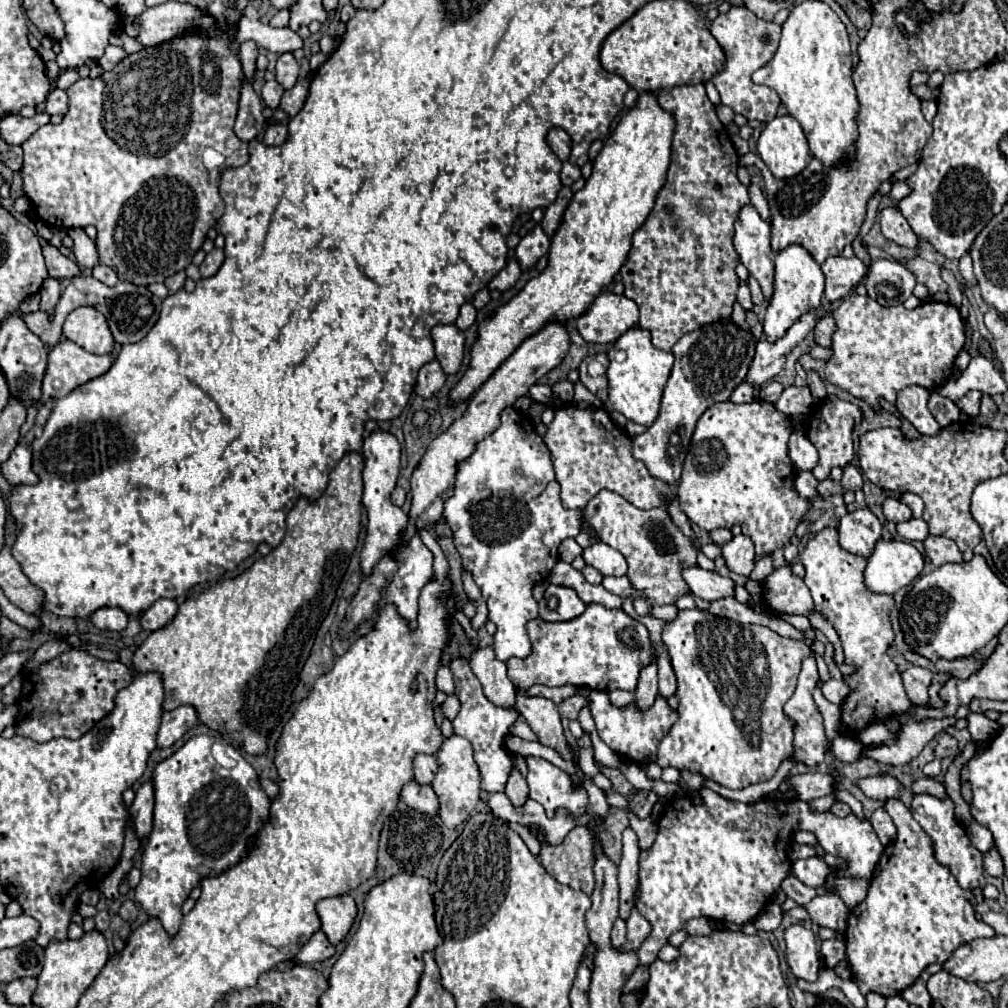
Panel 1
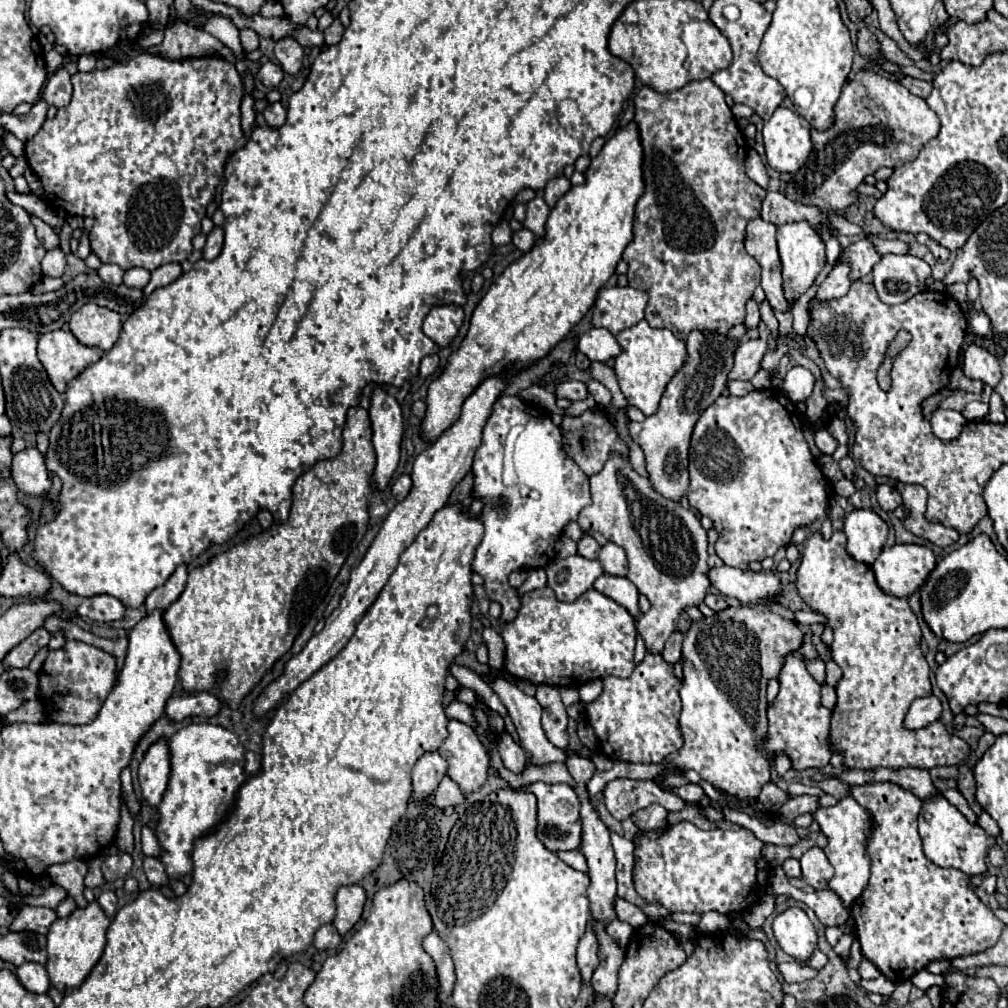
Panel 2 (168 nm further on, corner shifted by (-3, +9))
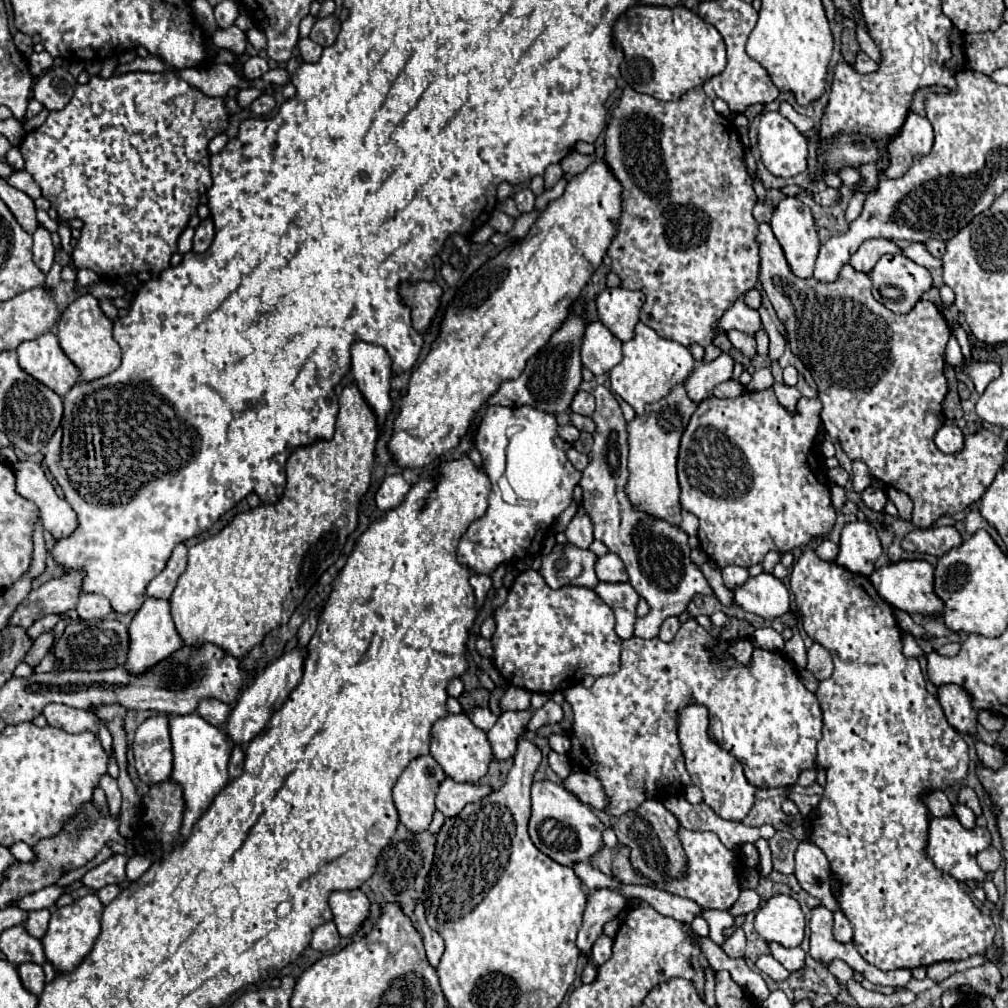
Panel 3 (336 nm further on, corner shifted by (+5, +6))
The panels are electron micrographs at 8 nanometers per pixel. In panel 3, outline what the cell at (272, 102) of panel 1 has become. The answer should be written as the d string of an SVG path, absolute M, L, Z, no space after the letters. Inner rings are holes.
M249 57L247 61L245 61L245 77L247 79L259 79L263 73L267 73L269 71L269 65L267 65L267 61L263 59L263 57Z

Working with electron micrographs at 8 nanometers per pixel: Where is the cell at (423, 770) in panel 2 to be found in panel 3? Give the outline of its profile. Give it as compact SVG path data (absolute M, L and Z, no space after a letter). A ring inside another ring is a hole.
M423 755L417 757L415 761L411 761L411 765L401 773L399 781L393 787L393 803L399 811L399 821L411 831L411 833L421 833L429 829L431 817L435 813L435 793L441 785L441 781L445 779L445 771L441 769L441 765L431 757L431 755Z

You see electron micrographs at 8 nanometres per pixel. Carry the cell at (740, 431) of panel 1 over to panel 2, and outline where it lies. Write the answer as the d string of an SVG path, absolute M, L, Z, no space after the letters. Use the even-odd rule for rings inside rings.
M779 388L753 390L747 396L719 396L697 420L689 450L689 504L703 516L709 516L717 530L723 530L715 544L717 556L735 568L747 568L751 560L775 556L781 546L791 542L797 526L807 526L827 514L831 486L823 478L809 444L803 436L801 414Z

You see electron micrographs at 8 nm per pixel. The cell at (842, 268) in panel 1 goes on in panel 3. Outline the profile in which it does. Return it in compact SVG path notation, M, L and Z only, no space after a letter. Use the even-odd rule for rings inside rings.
M867 239L851 255L851 265L857 271L869 273L875 267L875 263L879 261L881 255L885 255L885 253L901 253L901 251L903 249L895 241L889 241L889 239Z

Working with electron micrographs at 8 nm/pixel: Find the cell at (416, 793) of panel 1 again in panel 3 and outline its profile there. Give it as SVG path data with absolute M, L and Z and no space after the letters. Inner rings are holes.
M447 777L437 791L437 809L445 815L445 817L455 817L457 813L461 813L461 809L467 803L477 803L479 799L487 797L493 789L489 785L477 785L477 783L457 783L451 777Z

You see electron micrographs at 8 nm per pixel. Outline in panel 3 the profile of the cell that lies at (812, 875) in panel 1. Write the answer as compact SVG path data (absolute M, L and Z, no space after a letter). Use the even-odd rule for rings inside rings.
M811 841L799 843L799 849L795 853L795 877L799 885L813 897L821 900L821 903L830 911L840 909L829 885L829 861L825 853L813 845Z

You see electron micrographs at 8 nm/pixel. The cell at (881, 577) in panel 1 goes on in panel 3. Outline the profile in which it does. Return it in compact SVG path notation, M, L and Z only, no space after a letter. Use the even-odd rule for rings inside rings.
M899 561L899 563L889 563L887 567L881 567L871 573L871 583L897 609L907 611L909 615L925 615L931 619L939 619L943 615L943 601L935 595L933 591L933 567L927 561Z

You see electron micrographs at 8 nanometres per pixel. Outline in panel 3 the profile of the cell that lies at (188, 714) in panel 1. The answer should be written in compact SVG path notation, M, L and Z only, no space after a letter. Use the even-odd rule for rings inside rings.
M203 699L199 703L197 713L203 715L203 719L207 719L211 725L221 727L229 717L229 705L223 701L217 701L217 699Z

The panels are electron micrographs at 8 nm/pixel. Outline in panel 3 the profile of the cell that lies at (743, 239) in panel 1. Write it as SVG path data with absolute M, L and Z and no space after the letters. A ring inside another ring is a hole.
M759 223L759 257L761 257L759 281L761 281L761 285L763 285L763 289L765 289L765 293L767 293L769 301L771 301L771 305L775 307L779 321L781 321L781 323L785 325L785 329L787 329L789 349L793 351L793 355L797 355L797 357L805 363L805 367L811 371L811 375L813 375L813 379L815 379L815 383L817 383L817 389L819 389L817 399L821 401L821 419L823 419L823 427L825 427L825 431L829 433L829 437L839 439L839 443L841 443L843 451L849 455L849 459L859 459L859 461L863 461L863 463L869 467L869 471L871 471L873 477L877 477L879 481L887 483L887 485L891 485L891 487L895 487L895 489L899 489L899 491L903 491L903 493L907 493L907 495L911 497L911 501L913 501L911 523L913 523L915 527L929 527L929 525L933 525L941 515L953 515L953 513L963 511L965 507L973 505L977 499L981 499L981 495L983 495L985 489L991 485L995 473L999 471L999 467L1001 467L1003 461L1005 461L1005 443L1003 443L997 435L993 435L993 433L989 433L989 431L985 431L985 429L977 431L975 435L969 435L969 437L965 439L963 451L959 451L957 455L945 455L945 453L939 451L937 445L933 443L933 437L935 437L937 429L943 425L943 407L941 407L941 403L943 403L943 399L945 399L945 395L947 395L947 379L945 379L945 375L943 375L943 367L945 367L945 345L947 345L947 339L949 339L949 333L951 333L947 321L945 321L943 315L937 311L937 307L935 307L931 301L919 301L919 303L913 307L911 313L907 313L907 315L895 315L893 311L889 311L887 307L883 307L879 301L875 301L875 297L871 295L871 279L869 279L869 275L867 275L867 273L861 273L861 271L855 271L849 263L845 263L845 265L841 267L839 279L833 281L833 283L821 283L821 281L817 281L815 277L799 279L799 277L793 275L793 271L791 271L791 267L789 267L789 263L787 263L787 259L785 259L785 255L783 255L783 249L781 249L779 241L775 239L775 235L773 235L769 223ZM867 377L879 377L879 379L873 383L873 381L867 381Z

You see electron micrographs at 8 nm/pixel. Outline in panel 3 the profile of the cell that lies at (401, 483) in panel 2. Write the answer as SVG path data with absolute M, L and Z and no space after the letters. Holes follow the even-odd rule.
M391 475L391 477L387 477L387 479L381 483L379 491L375 493L375 503L377 503L377 507L379 507L381 511L389 511L389 509L397 507L397 505L405 499L409 487L411 487L411 485L403 479L403 475Z

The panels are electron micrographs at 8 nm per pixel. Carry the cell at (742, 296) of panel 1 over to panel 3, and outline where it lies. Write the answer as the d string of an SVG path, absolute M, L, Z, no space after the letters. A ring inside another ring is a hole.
M729 331L727 337L733 343L733 347L739 349L745 357L749 359L755 357L755 339L751 339L751 335L743 335L741 331Z

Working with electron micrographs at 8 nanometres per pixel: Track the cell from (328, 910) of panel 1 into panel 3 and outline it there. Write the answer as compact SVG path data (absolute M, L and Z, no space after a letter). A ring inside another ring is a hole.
M359 889L355 891L335 891L329 897L333 911L333 923L341 937L351 937L369 917L369 899Z

